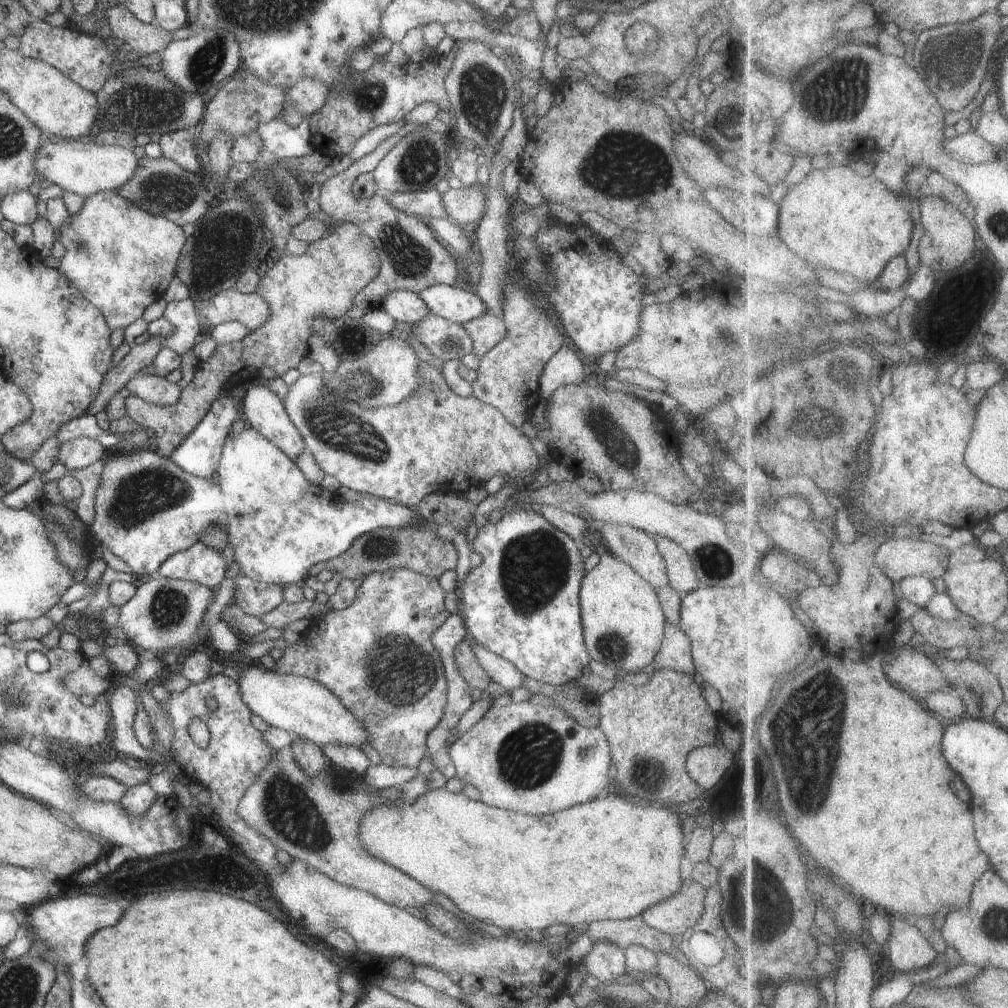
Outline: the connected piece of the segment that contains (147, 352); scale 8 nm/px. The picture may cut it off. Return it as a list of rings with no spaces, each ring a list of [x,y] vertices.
[[[151,337],[142,345],[132,346],[130,352],[120,360],[116,365],[109,369],[109,372],[103,379],[101,388],[96,394],[95,400],[86,410],[85,415],[96,415],[104,411],[112,398],[118,394],[126,384],[146,367],[152,365],[158,352],[162,349],[160,344],[166,337]]]

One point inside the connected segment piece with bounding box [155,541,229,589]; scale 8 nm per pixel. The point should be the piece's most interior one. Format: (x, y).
(199, 563)

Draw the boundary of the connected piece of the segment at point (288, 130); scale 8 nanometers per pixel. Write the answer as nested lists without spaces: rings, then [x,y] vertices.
[[[281,115],[276,119],[260,124],[260,127],[255,132],[264,144],[266,155],[274,156],[276,160],[288,162],[291,158],[311,156],[316,151],[311,142],[310,118],[306,118],[298,128],[294,128],[288,126]]]

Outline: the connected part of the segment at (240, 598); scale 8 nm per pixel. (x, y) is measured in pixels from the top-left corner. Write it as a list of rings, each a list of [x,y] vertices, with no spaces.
[[[243,574],[235,579],[237,588],[232,602],[246,615],[260,618],[285,601],[283,588],[280,585],[263,584]]]

